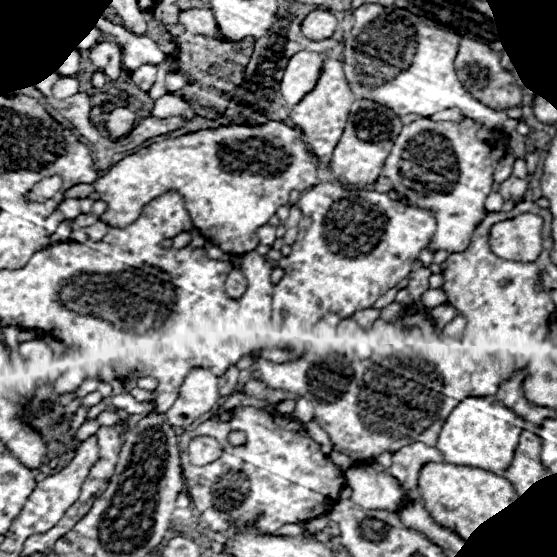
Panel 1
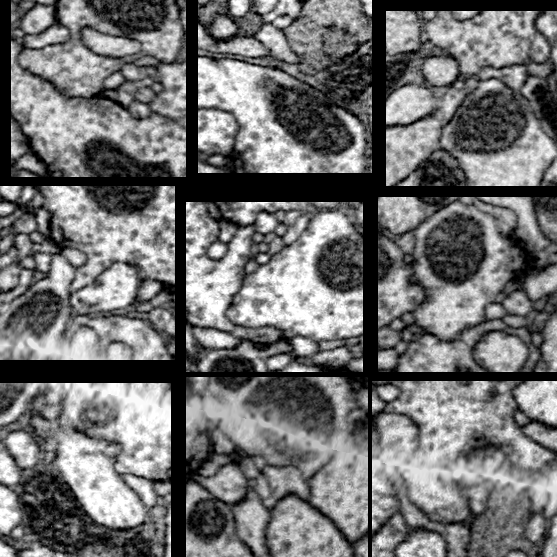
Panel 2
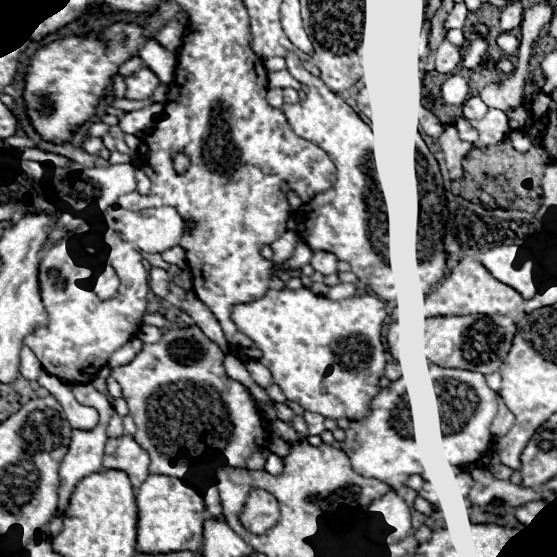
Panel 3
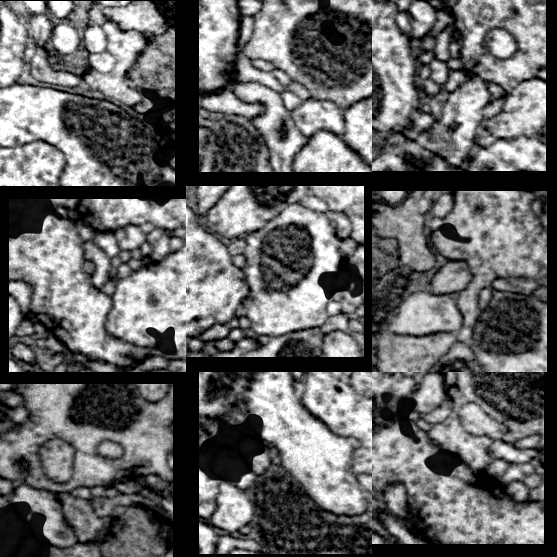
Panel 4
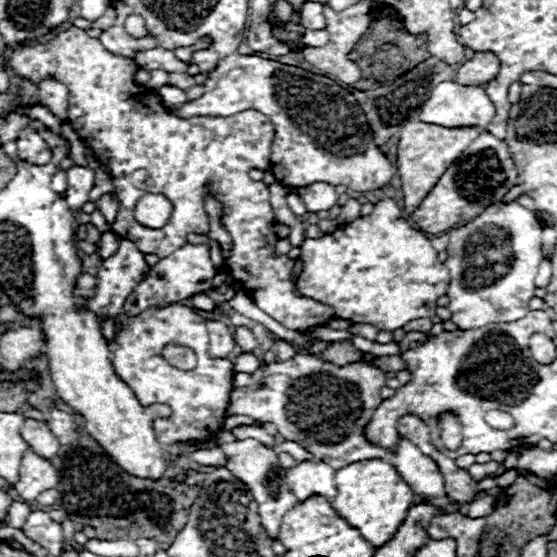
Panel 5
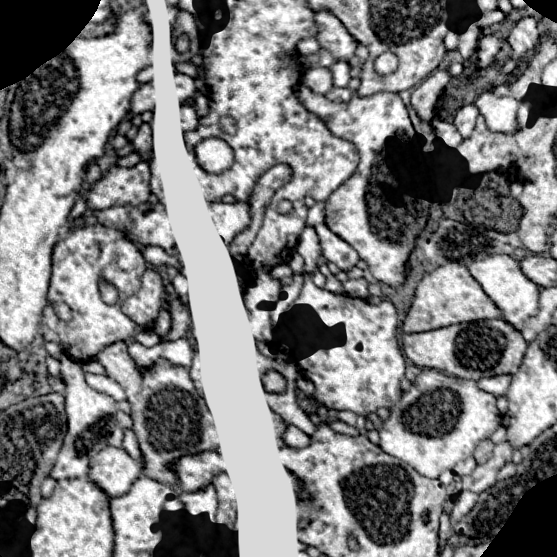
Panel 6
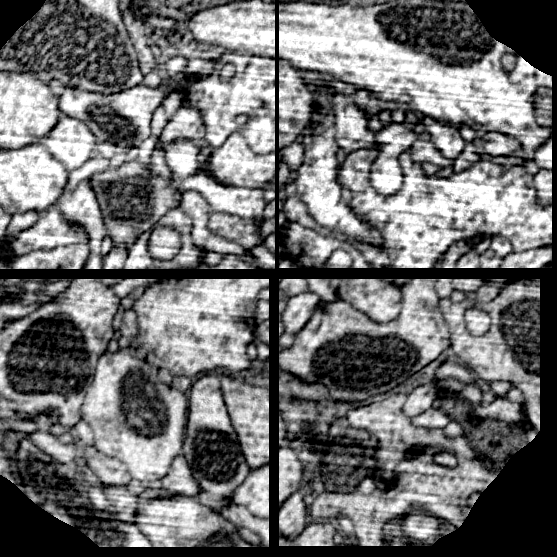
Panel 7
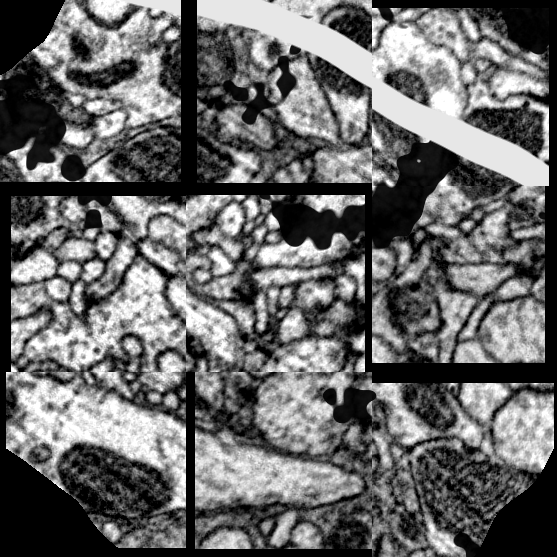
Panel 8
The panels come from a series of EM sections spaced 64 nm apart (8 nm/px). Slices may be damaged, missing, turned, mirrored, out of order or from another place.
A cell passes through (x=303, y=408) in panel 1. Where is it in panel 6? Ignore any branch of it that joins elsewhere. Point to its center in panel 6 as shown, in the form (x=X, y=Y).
(x=150, y=339)

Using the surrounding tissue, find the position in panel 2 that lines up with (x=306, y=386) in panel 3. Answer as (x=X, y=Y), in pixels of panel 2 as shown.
(x=337, y=322)

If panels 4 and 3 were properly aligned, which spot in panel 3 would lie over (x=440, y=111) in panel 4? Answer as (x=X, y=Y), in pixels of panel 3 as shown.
(x=93, y=169)

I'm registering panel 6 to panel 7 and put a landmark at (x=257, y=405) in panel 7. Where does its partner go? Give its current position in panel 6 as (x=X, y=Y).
(x=425, y=301)

